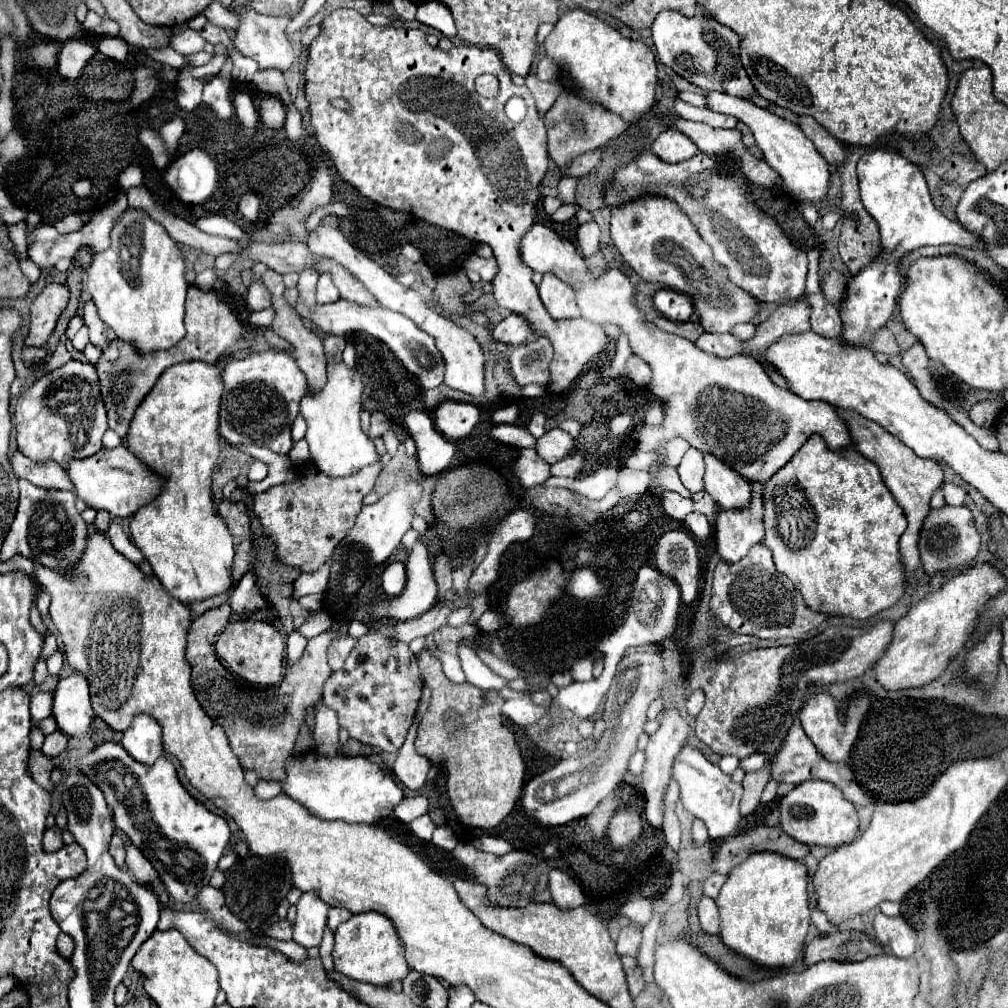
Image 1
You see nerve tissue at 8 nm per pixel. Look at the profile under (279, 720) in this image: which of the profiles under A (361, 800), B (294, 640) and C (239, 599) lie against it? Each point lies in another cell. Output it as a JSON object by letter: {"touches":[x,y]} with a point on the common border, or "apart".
{"A":{"touches":[286,770]},"B":{"touches":[300,656]},"C":{"touches":[230,606]}}

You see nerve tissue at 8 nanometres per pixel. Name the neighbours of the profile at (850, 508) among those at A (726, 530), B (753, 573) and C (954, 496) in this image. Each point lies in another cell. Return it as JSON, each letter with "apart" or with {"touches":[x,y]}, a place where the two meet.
{"A":{"touches":[763,513]},"B":{"touches":[793,583]},"C":"apart"}

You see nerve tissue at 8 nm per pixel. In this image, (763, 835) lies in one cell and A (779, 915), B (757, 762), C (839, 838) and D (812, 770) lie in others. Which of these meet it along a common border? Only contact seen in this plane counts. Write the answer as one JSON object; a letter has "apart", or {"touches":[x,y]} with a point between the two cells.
{"A":{"touches":[768,851]},"B":"apart","C":{"touches":[792,838]},"D":"apart"}

